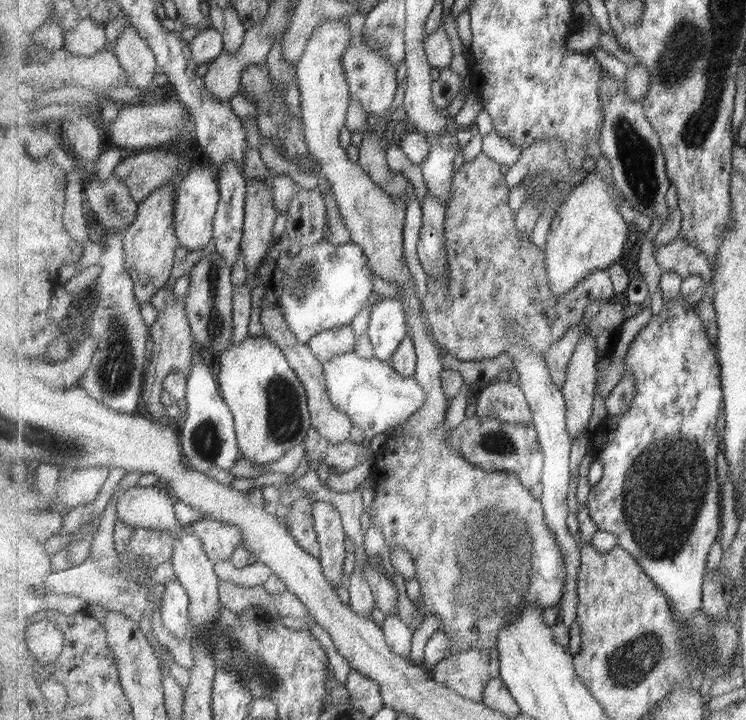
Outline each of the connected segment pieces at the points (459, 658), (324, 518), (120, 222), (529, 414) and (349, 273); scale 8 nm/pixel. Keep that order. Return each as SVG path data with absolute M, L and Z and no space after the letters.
M497 648L451 655L430 670L430 677L464 698L484 703L485 686L501 677Z
M315 502L314 518L319 534L322 553L319 560L323 565L325 577L331 585L346 584L343 580L343 564L347 558L345 542L347 536L339 510L330 502Z
M116 174L103 182L86 180L84 192L89 206L107 233L126 230L136 222L139 204Z
M508 377L499 378L493 384L475 393L476 413L485 415L497 415L499 421L505 423L531 423L534 422L534 412L523 397L519 384L512 384Z
M325 241L305 247L289 261L285 269L285 277L281 282L280 306L284 310L284 317L293 330L299 342L307 344L314 336L324 330L338 329L349 326L353 318L363 310L367 299L373 293L368 259L363 247L349 241L343 244L331 244Z

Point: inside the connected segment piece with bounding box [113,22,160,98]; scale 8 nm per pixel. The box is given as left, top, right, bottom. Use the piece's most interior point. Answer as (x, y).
(138, 59)

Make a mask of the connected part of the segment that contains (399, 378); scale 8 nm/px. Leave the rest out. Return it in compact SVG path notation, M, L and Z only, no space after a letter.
M355 351L335 355L323 363L327 392L335 408L348 414L354 426L361 427L371 440L389 428L411 420L426 404L427 392L415 378L405 378L391 367L390 362L370 357L362 358Z

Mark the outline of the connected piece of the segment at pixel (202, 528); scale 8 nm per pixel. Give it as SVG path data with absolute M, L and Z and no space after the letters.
M202 518L193 521L189 528L199 536L211 560L230 559L239 546L245 546L243 530L239 526Z

